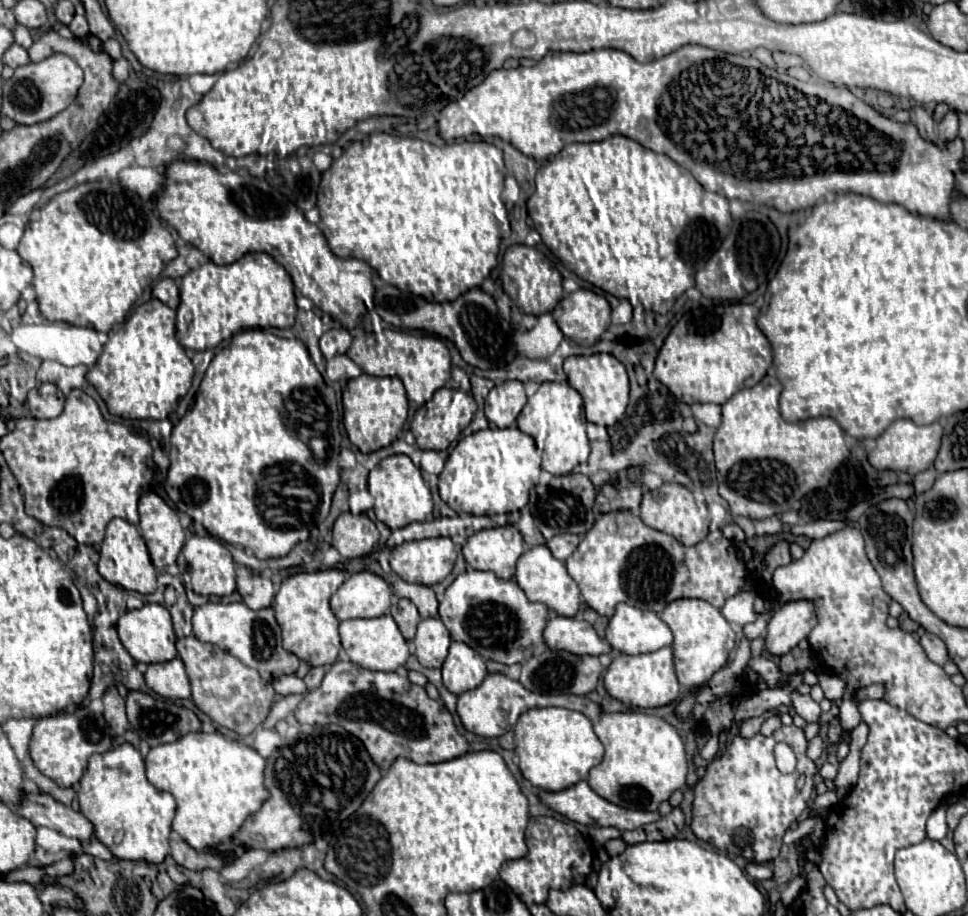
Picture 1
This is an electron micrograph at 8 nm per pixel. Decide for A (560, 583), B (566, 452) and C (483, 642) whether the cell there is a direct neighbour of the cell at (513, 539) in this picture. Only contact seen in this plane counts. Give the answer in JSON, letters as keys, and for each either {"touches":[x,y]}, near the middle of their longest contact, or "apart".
{"A":{"touches":[518,559]},"B":"apart","C":{"touches":[490,571]}}

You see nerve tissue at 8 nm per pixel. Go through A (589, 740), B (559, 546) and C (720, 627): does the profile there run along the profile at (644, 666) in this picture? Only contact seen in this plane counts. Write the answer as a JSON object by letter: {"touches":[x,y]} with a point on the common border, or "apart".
{"A":"apart","B":"apart","C":{"touches":[675,671]}}

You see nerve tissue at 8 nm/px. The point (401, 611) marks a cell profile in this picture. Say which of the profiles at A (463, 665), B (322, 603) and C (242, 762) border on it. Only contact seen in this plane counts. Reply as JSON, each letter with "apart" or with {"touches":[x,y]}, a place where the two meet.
{"A":"apart","B":"apart","C":"apart"}

